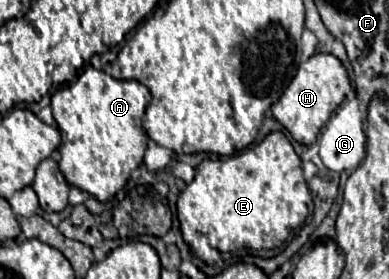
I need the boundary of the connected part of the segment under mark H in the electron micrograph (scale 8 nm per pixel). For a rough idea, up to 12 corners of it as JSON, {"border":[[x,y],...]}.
{"border":[[317,52],[271,106],[313,144],[351,90],[341,60]]}

